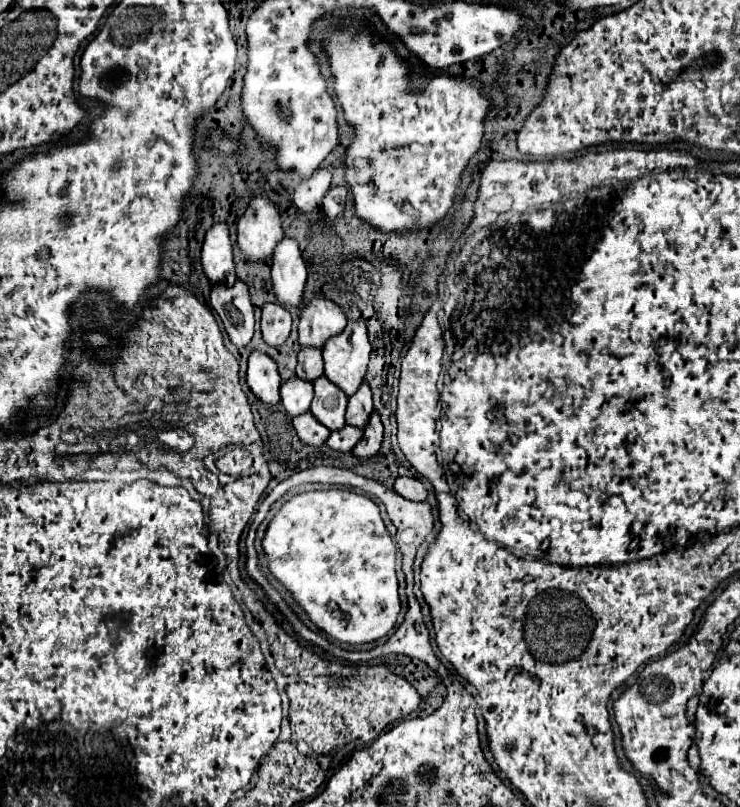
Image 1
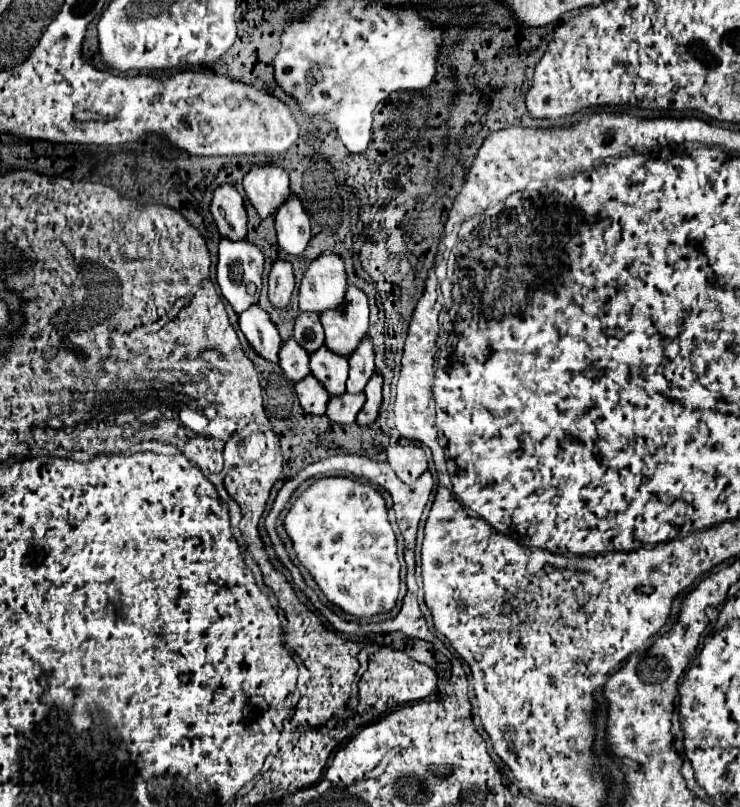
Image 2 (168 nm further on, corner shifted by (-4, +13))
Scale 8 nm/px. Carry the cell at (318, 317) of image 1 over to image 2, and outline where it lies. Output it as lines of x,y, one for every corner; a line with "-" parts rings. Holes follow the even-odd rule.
321,252
305,270
299,288
299,308
317,312
339,308
345,302
345,264
337,252

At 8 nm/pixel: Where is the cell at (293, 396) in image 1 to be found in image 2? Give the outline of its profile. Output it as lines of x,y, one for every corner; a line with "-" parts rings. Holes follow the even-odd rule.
289,338
281,344
279,364
285,376
293,382
305,378
305,374
311,374
309,372
309,352
301,344
297,344
295,338

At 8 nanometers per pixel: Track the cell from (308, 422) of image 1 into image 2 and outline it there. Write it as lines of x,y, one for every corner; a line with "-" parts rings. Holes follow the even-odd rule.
313,374
295,382
295,392
297,392
299,402
305,412
319,414
319,416
325,414
325,402
329,400
329,394
327,394
325,386
321,386
321,382
317,382
317,378

